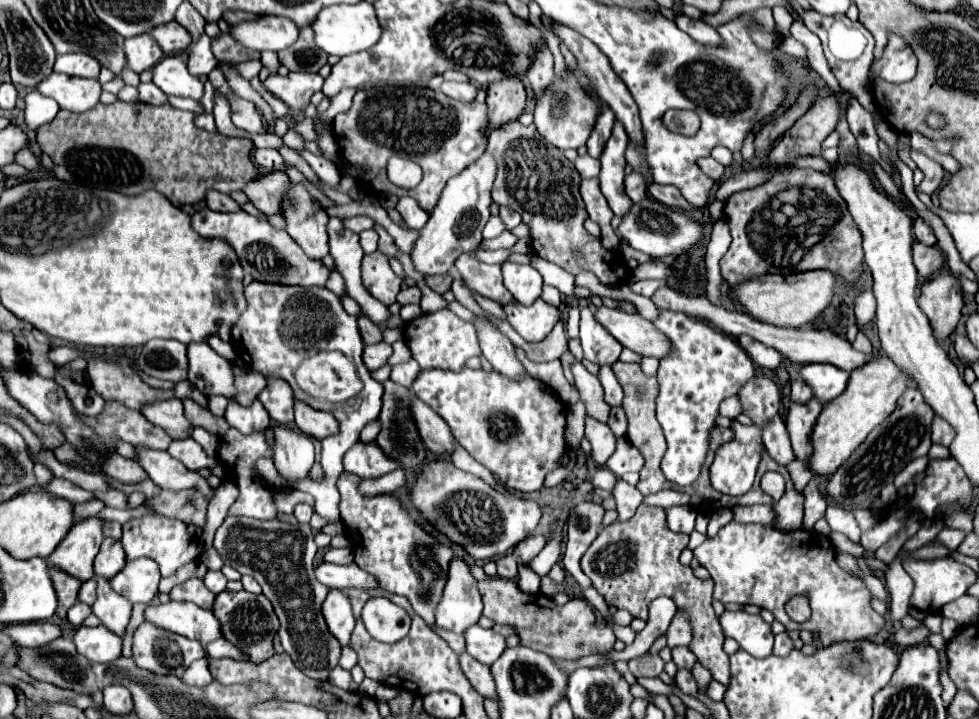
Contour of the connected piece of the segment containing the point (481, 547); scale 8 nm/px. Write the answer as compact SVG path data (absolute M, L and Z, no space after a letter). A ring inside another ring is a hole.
M444 460L430 462L416 472L412 504L452 542L464 546L470 556L484 560L504 556L510 548L526 540L536 530L542 514L534 500L504 496L490 488L484 480L462 472Z

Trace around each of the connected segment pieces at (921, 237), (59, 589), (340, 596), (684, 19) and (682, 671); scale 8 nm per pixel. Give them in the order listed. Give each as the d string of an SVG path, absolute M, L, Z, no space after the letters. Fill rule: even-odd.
M920 218L912 220L912 232L914 232L914 238L920 244L924 244L924 246L936 246L936 236L934 236L932 228L926 222L922 222Z
M52 566L50 568L50 576L52 576L52 582L54 582L54 588L56 588L56 594L58 594L58 610L56 614L60 618L66 618L66 612L70 606L76 604L78 600L78 590L80 590L80 580L70 576L68 572Z
M330 590L322 604L322 614L328 624L328 630L338 638L342 646L346 646L356 624L348 596L342 590Z
M678 14L674 22L676 22L676 26L678 26L680 30L688 32L692 38L696 38L696 40L698 40L698 42L702 42L702 44L716 46L716 44L720 42L720 40L718 40L718 34L716 34L716 30L714 30L712 26L704 24L702 20L694 20L694 18L688 18L688 16L682 16L682 14Z
M678 668L678 672L676 672L676 684L688 696L696 696L696 692L698 692L696 680L694 680L694 676L692 676L692 672L688 668Z

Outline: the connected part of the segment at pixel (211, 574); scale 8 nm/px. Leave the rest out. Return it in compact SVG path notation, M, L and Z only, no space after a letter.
M208 570L206 572L206 576L204 576L204 584L210 588L210 592L214 592L214 594L220 594L220 592L224 592L226 590L226 578L224 578L224 574L222 572L214 572L214 570Z

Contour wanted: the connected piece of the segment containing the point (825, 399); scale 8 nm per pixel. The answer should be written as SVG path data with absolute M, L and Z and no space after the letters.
M804 364L798 372L798 378L812 388L812 394L820 404L828 404L840 396L840 392L846 390L848 376L848 372L832 364Z

